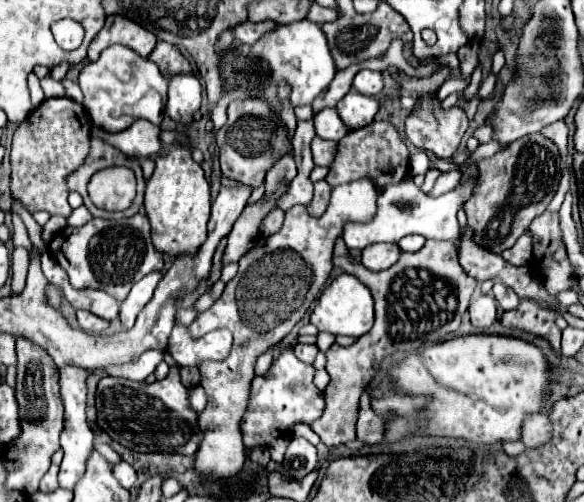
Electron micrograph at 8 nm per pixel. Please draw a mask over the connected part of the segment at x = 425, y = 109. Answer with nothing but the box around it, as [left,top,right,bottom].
[405,69,469,159]

